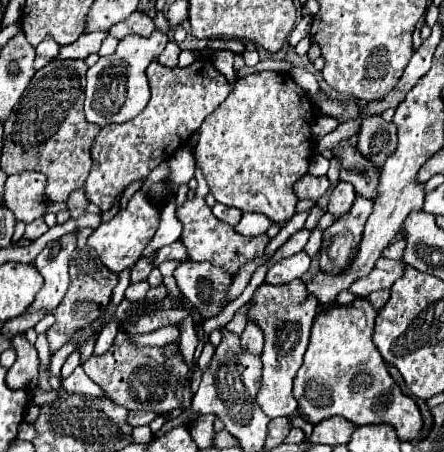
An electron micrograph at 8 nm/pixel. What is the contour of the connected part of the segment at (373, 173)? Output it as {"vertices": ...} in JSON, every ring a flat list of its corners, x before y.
{"vertices":[[349,141,339,143,335,149,331,149,333,157,341,161,341,181,347,181,355,187,355,193,363,199,377,199,377,187,379,187,379,169,359,153,357,147,353,147]]}

